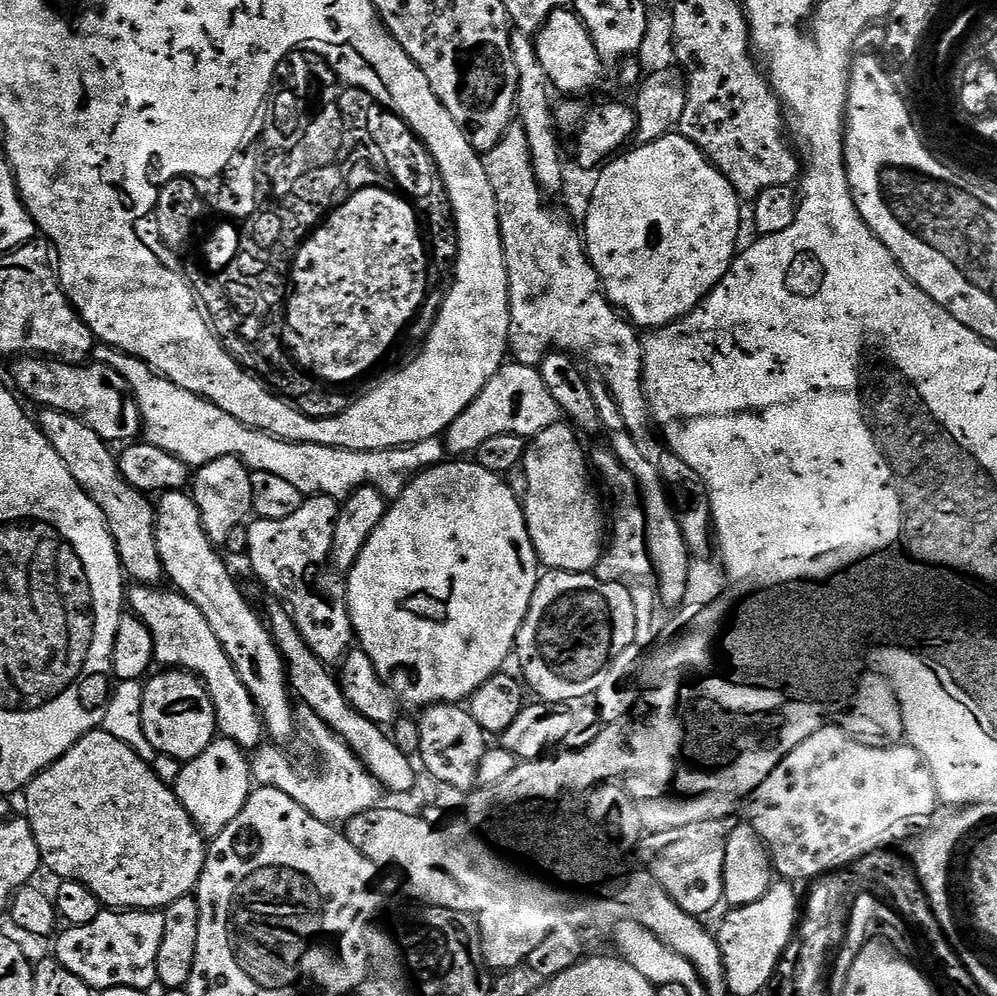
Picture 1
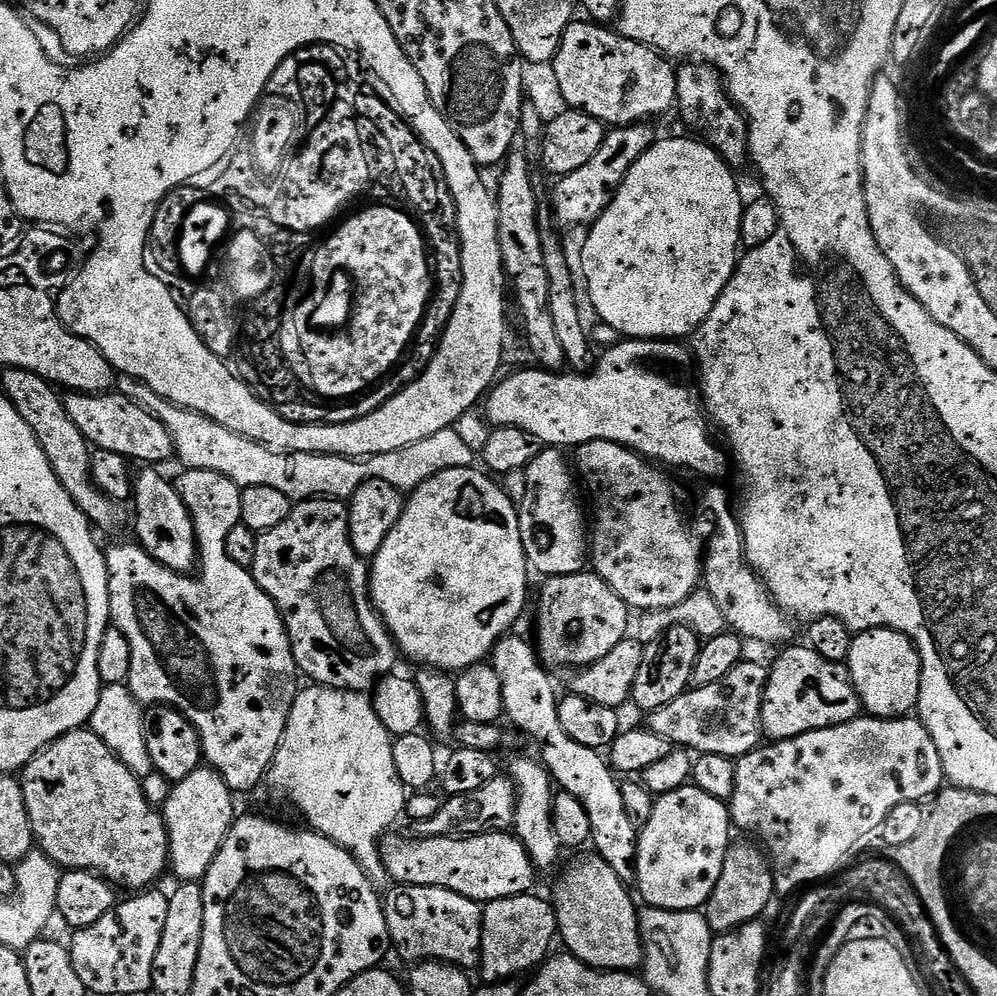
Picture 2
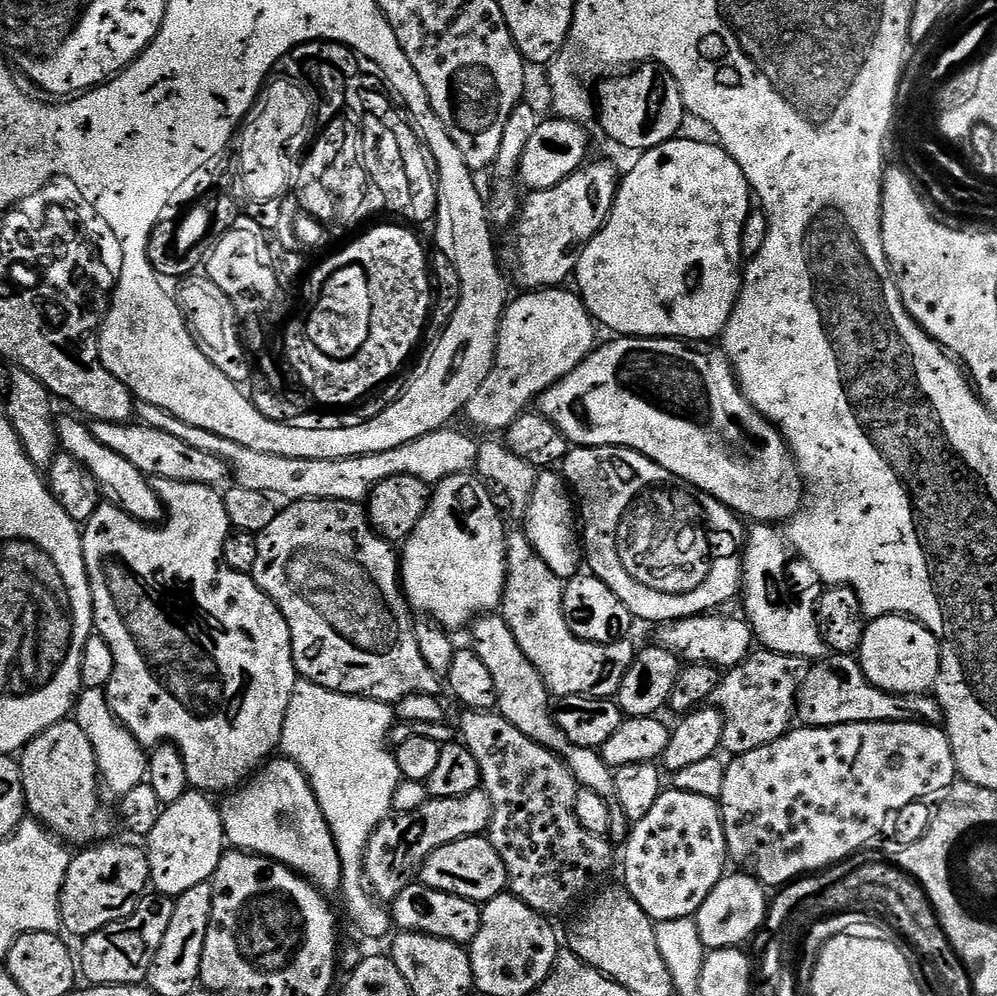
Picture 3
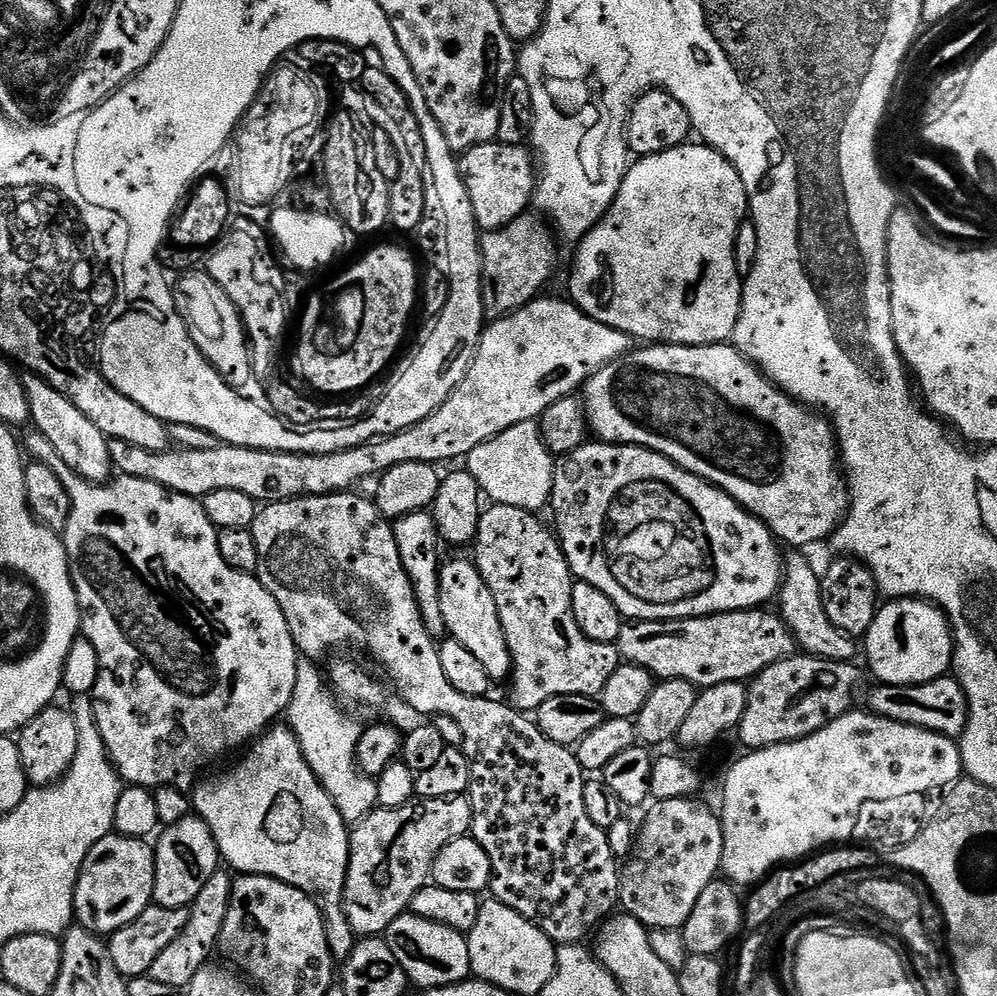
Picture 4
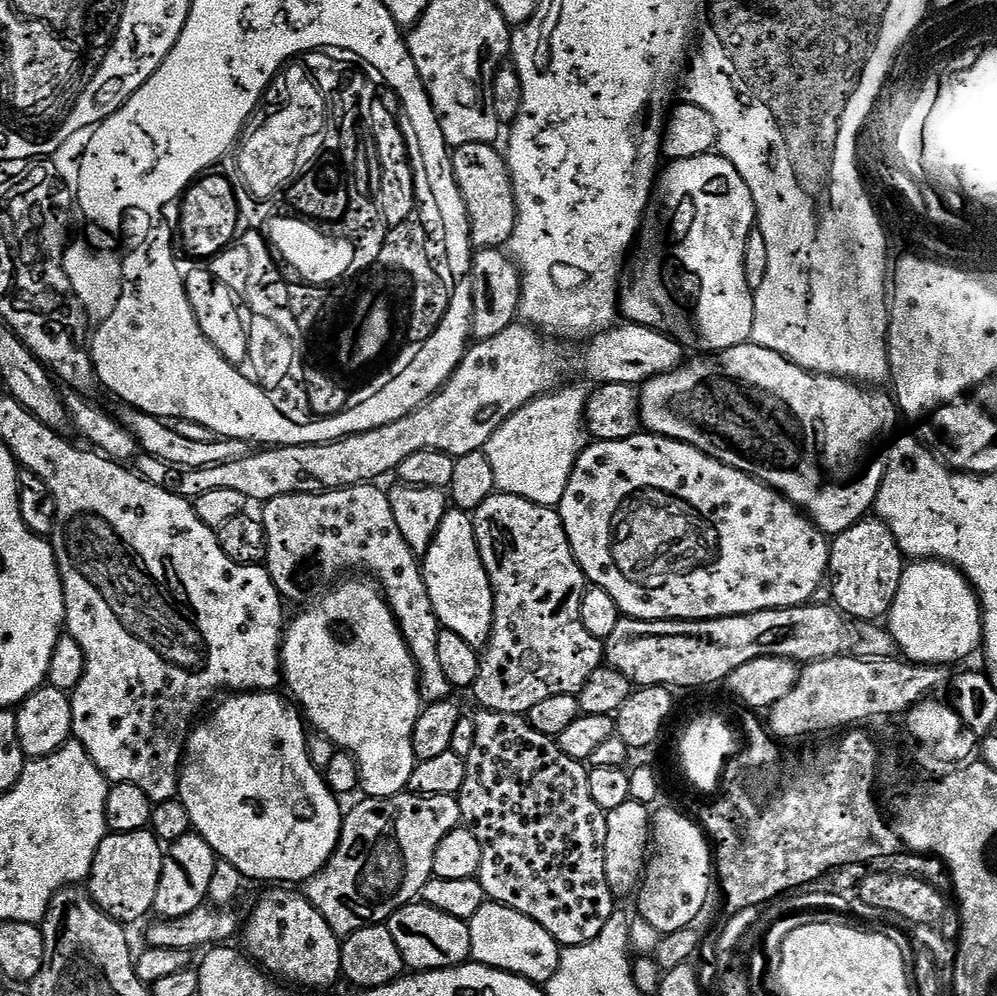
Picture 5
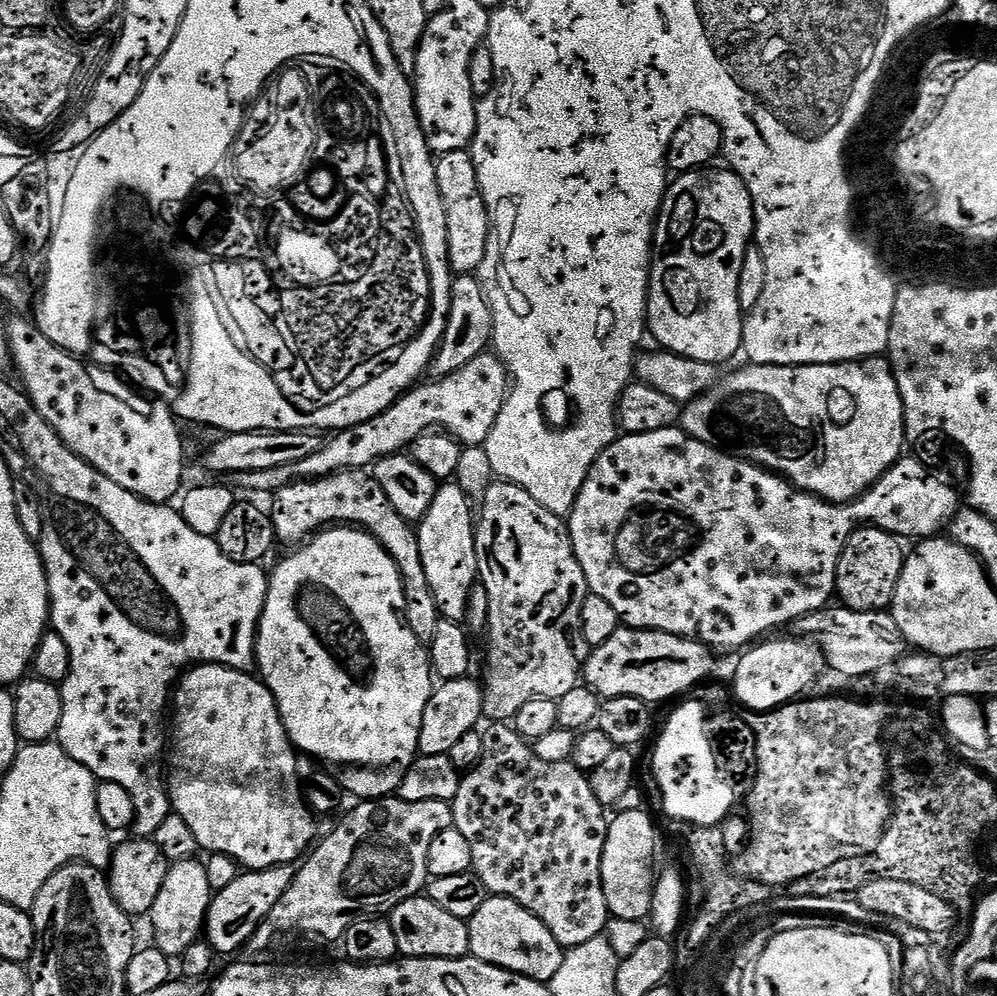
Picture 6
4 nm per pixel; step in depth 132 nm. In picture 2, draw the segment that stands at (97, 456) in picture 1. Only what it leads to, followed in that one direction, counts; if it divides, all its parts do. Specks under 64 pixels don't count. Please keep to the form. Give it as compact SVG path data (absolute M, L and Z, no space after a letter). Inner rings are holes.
M5 368L2 376L4 376L2 390L8 395L10 402L18 410L18 414L22 414L26 426L30 426L30 430L34 430L34 438L38 438L46 458L52 463L52 469L58 482L62 482L62 486L70 494L70 498L74 498L78 510L82 510L82 514L86 514L86 518L93 526L110 523L116 516L117 501L111 500L106 494L99 492L93 484L93 449L82 434L82 430L78 430L78 426L74 426L61 393L48 381L30 370Z

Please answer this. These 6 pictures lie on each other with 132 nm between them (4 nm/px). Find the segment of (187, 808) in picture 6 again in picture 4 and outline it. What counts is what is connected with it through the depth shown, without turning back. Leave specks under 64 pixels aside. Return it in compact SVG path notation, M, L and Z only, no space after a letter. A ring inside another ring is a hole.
M273 726L263 733L243 753L244 760L238 761L229 772L224 772L205 784L204 781L197 783L190 796L192 807L195 815L204 820L206 826L210 826L210 834L214 834L220 859L225 865L229 864L229 869L237 868L237 873L246 876L269 876L281 880L302 890L316 903L324 916L332 959L345 962L358 943L356 931L350 926L350 918L346 918L344 909L350 828L330 794L307 764L295 733L288 726L280 727Z

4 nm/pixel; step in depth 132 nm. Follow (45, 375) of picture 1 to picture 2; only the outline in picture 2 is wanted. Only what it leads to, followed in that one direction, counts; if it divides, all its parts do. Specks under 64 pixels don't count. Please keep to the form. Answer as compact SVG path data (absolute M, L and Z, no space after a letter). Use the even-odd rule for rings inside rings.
M68 392L63 401L74 426L82 430L93 449L113 452L132 462L141 460L139 463L144 466L160 466L163 460L173 459L172 439L166 426L162 426L162 422L153 412L146 411L139 402L131 400L123 392Z

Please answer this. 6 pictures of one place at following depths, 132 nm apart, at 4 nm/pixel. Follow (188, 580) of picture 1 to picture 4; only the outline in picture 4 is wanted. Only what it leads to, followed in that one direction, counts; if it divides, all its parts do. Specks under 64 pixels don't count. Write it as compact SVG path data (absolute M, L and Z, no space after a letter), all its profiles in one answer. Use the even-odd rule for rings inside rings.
M28 374L23 377L26 398L30 402L31 423L37 431L57 450L58 456L76 475L88 480L93 484L103 484L113 475L112 452L108 437L98 430L94 422L83 414L70 398L66 398L58 390L54 390L45 380L35 374Z

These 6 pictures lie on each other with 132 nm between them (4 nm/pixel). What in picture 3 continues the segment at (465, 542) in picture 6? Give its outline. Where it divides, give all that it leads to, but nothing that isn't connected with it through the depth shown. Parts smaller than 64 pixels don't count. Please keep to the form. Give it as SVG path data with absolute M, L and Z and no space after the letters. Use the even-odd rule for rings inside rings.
M481 615L471 625L471 632L474 651L478 658L482 658L482 662L486 662L486 670L490 670L494 678L498 712L513 723L523 735L528 735L534 743L541 744L557 754L572 772L579 787L594 790L602 794L604 800L611 801L616 794L613 769L608 767L608 763L597 749L572 744L556 724L553 705L550 702L548 704L548 700L550 701L548 687L530 662L530 658L522 654L522 646L514 642L514 634L510 634L510 626L504 621L503 615Z

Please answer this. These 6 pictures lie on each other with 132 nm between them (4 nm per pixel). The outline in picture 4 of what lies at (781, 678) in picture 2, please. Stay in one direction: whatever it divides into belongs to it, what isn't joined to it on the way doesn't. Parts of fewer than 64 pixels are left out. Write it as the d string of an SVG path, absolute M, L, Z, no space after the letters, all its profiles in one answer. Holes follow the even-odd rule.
M943 676L928 683L914 684L910 687L879 685L876 688L869 694L868 704L866 704L873 715L902 722L904 725L929 729L955 740L959 739L968 724L968 699L955 677Z

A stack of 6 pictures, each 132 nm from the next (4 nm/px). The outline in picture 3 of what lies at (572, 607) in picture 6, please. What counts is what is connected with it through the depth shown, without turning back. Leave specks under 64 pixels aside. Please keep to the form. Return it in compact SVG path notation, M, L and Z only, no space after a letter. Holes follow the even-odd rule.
M516 530L516 532L509 531L508 538L508 577L504 583L504 595L502 597L502 615L504 621L510 626L510 634L514 634L514 642L518 642L518 646L522 646L522 654L526 654L526 658L530 658L530 662L538 670L538 674L543 678L544 684L548 687L549 693L553 697L559 698L563 696L578 695L588 696L591 699L607 700L615 697L616 692L622 686L622 678L626 678L626 670L630 670L630 666L634 662L636 653L638 651L637 645L632 645L628 638L621 638L612 640L608 644L595 644L589 640L579 640L570 629L566 626L564 621L564 585L565 581L558 578L558 574L554 574L554 570L550 570L550 566L546 566L546 562L542 562L542 558L534 550L534 546L524 535L523 531Z

